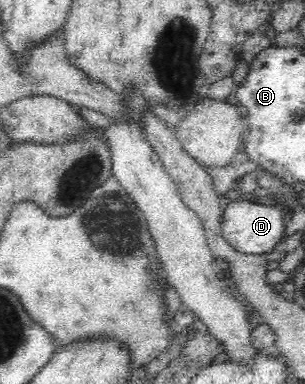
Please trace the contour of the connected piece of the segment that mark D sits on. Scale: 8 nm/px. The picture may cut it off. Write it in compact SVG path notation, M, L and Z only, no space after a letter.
M233 196L224 202L222 216L222 235L225 241L243 254L274 253L274 248L285 236L286 221L283 219L285 209L277 206L261 205L249 201L235 199Z

